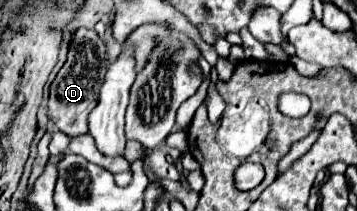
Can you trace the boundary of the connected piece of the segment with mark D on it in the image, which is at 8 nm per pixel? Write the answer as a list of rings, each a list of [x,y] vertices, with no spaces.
[[[77,28],[69,44],[67,62],[55,76],[51,84],[51,96],[49,96],[49,118],[67,136],[79,136],[87,132],[87,116],[93,110],[93,106],[97,106],[97,94],[101,86],[97,82],[103,82],[107,68],[109,62],[107,62],[103,38],[95,30]]]

